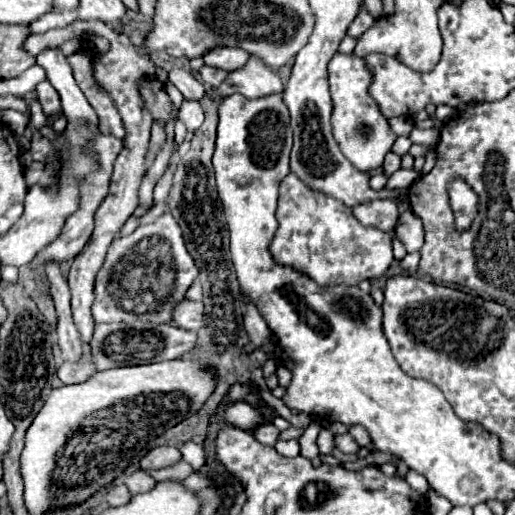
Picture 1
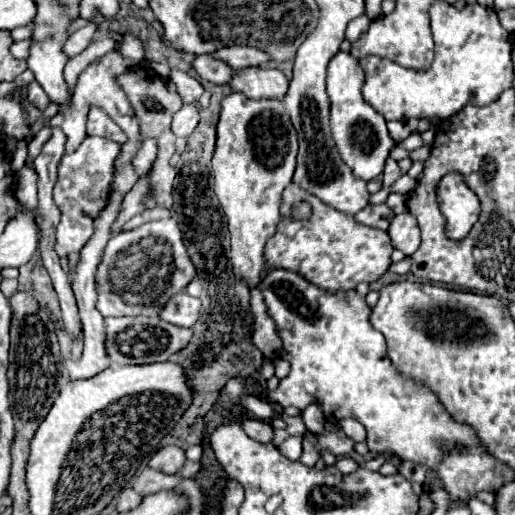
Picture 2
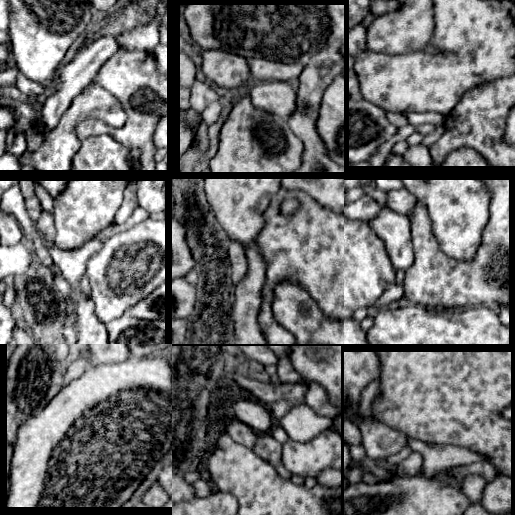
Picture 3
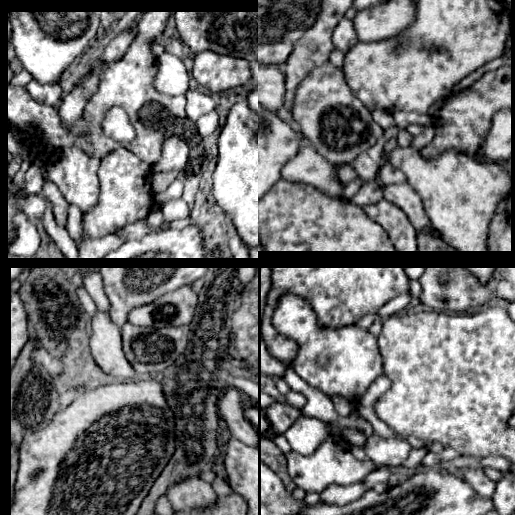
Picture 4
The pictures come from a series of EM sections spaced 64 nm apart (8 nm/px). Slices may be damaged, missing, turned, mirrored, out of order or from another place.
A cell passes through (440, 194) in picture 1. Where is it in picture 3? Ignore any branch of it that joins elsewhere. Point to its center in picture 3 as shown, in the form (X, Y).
(498, 273)

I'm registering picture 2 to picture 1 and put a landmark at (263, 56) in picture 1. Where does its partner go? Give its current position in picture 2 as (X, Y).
(265, 50)

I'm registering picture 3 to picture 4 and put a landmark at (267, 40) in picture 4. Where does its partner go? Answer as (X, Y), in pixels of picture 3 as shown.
(284, 59)

